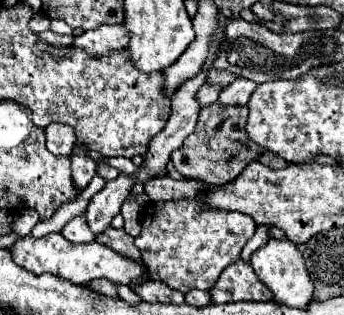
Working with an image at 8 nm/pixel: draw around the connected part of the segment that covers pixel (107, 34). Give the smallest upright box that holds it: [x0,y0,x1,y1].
[75,24,129,56]

